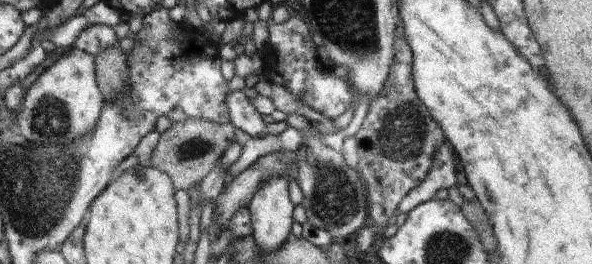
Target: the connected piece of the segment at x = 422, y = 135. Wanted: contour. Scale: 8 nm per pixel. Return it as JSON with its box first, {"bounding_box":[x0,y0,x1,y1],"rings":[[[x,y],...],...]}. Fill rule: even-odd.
{"bounding_box":[355,19,445,231],"rings":[[[397,19],[397,29],[394,40],[395,56],[390,66],[390,73],[385,83],[381,97],[370,104],[369,112],[364,118],[359,131],[355,134],[358,145],[359,162],[357,172],[361,175],[367,187],[367,211],[368,224],[375,225],[378,231],[383,225],[389,225],[396,215],[399,203],[404,196],[420,182],[426,179],[428,169],[431,166],[432,154],[436,147],[444,143],[445,135],[440,126],[432,119],[428,108],[420,101],[414,89],[412,77],[412,52],[408,42],[401,33],[402,25]]]}

